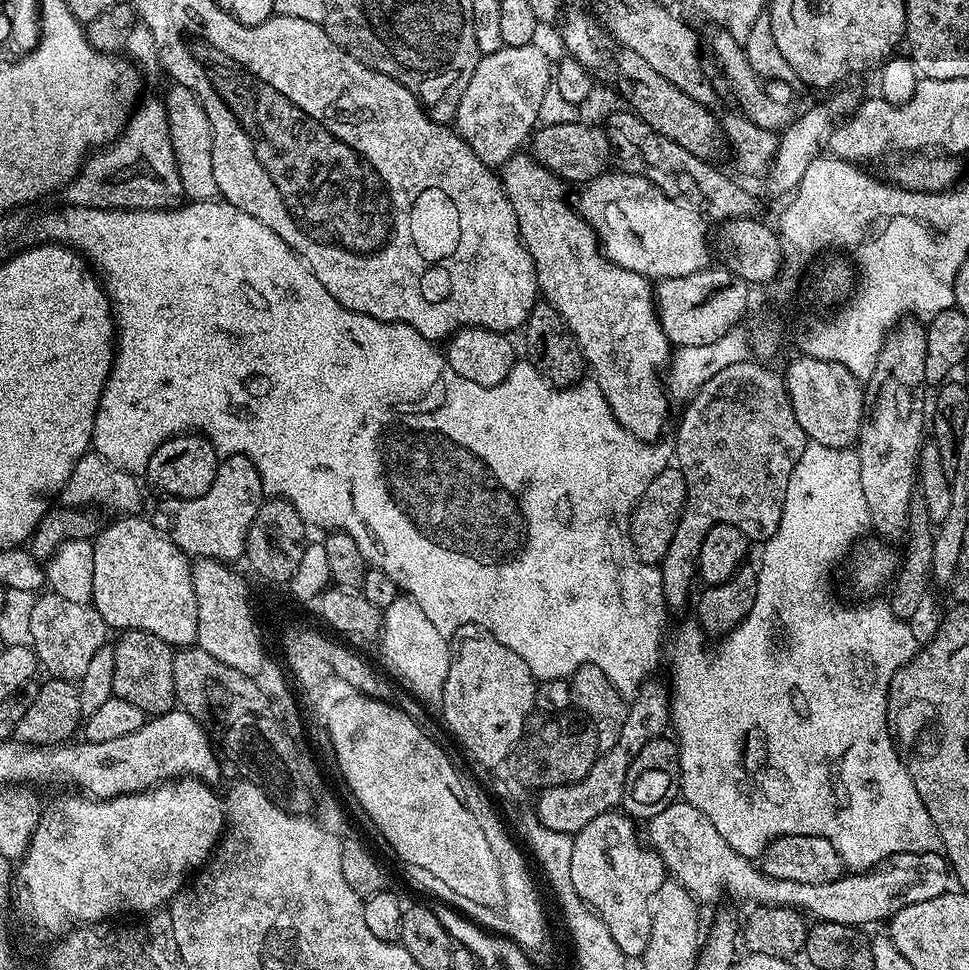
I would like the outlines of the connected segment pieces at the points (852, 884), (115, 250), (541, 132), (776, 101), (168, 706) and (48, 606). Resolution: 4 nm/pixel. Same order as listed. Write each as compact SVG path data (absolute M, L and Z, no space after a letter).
M673 802L668 805L666 810L662 810L662 814L651 817L647 824L647 843L660 855L671 879L675 883L681 884L698 902L720 900L725 892L732 900L745 900L746 903L752 904L748 906L794 908L801 914L807 914L813 921L825 920L839 924L865 926L864 924L876 924L879 920L888 922L903 907L929 901L930 898L936 898L938 895L949 891L950 888L950 865L947 859L936 850L899 852L889 856L887 860L880 861L874 868L856 870L851 874L841 874L837 880L822 882L821 884L818 882L790 882L789 880L770 878L753 861L747 860L742 854L738 854L726 842L726 838L722 838L722 834L718 834L714 822L710 822L710 818L706 818L706 814L702 814L702 810L698 810L694 806L683 802Z
M223 198L193 200L181 203L175 208L155 208L154 210L139 208L133 212L127 212L121 208L87 208L77 204L68 204L63 207L58 209L57 212L48 212L41 218L39 239L44 242L53 240L58 244L75 247L77 253L95 269L99 279L102 281L102 288L108 294L110 312L114 317L115 331L117 328L118 331L124 332L124 340L118 341L117 344L115 341L114 359L110 364L111 371L109 371L106 386L100 390L100 405L96 413L94 413L92 422L91 447L99 456L106 458L106 462L110 462L114 466L133 474L143 473L147 469L150 458L157 446L162 442L166 442L174 434L187 433L191 429L188 427L193 424L196 427L193 429L199 430L208 437L210 443L215 446L217 453L224 456L245 456L250 458L250 462L254 462L254 466L262 478L264 491L269 497L288 501L289 504L294 506L294 510L298 510L298 514L309 525L329 524L329 529L345 532L351 538L354 538L354 542L357 543L358 550L361 551L365 561L369 565L382 569L396 583L397 589L403 595L412 596L415 602L422 606L423 613L430 618L431 622L434 622L434 626L438 628L442 635L447 638L451 637L459 628L465 626L482 628L494 638L498 638L498 642L502 642L502 646L510 646L510 650L514 650L514 654L518 654L518 658L522 658L522 662L526 662L526 666L530 666L532 675L536 677L537 681L571 678L579 670L580 665L593 664L598 666L598 670L602 670L602 674L606 678L610 678L610 682L619 690L621 696L625 698L635 697L636 693L640 691L640 685L653 675L652 667L660 660L660 631L663 630L664 619L670 615L670 612L666 607L662 574L659 567L655 564L642 562L636 557L636 552L632 548L630 522L632 521L633 508L642 498L642 494L646 494L646 486L650 486L650 482L654 482L654 478L658 478L658 474L662 474L662 470L666 470L673 463L674 448L669 441L667 444L667 439L661 438L653 442L651 440L640 440L634 434L630 434L630 430L626 430L626 426L622 426L618 422L618 418L614 418L614 414L610 410L602 390L597 386L595 379L592 378L581 379L567 388L558 388L549 384L544 379L543 374L533 364L527 362L517 362L510 370L508 377L489 388L483 388L458 374L454 374L454 370L442 355L441 349L439 352L436 349L439 347L433 341L427 340L422 334L418 334L418 330L414 330L405 324L395 324L389 320L375 320L341 306L329 294L326 286L322 286L322 282L318 282L318 278L310 271L307 264L293 252L290 246L286 246L286 242L282 242L282 238L278 238L278 234L274 234L274 230L270 230L270 226L262 226L262 222L258 222L258 218L250 218L250 214L238 210L233 204L227 204Z
M576 120L562 125L543 125L537 127L530 137L532 159L551 170L561 180L565 182L573 180L576 186L583 186L595 176L604 175L609 171L610 161L614 156L607 131L601 125L599 128L596 124L584 123Z
M716 30L713 33L708 44L716 51L717 62L724 67L724 72L728 75L737 98L740 99L739 111L758 126L774 133L789 127L798 115L796 96L792 93L793 85L786 80L768 80L765 76L759 76L752 68L752 63L748 61L741 41L735 40L729 32L723 30Z
M125 631L124 636L114 644L114 686L112 695L138 706L149 717L160 716L177 707L178 699L174 690L174 668L172 657L174 649L171 644L162 642L149 632Z
M55 594L37 595L34 608L30 613L31 649L41 669L48 671L49 677L58 680L79 682L82 674L90 663L90 658L98 654L100 648L105 647L104 640L110 635L110 629L105 624L102 614L91 604L69 602Z

